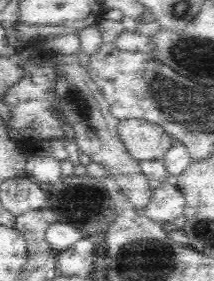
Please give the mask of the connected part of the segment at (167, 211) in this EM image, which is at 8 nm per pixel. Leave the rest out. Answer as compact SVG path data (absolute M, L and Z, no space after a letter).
M166 182L154 189L154 197L149 206L145 207L144 215L162 224L181 217L185 213L186 198L178 185Z

